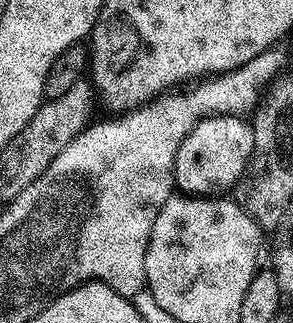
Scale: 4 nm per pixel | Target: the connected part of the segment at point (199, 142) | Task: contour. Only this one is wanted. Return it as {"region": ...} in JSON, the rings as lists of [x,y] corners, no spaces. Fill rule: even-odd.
{"region":[[[210,116],[194,126],[175,154],[174,185],[193,198],[217,198],[236,189],[253,153],[253,130],[245,122],[238,116]]]}

